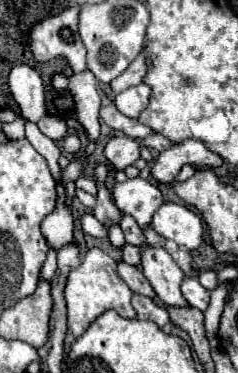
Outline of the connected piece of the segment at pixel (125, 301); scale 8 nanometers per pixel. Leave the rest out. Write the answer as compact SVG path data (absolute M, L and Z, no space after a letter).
M93 248L85 254L81 264L69 272L65 282L65 302L69 310L69 330L73 336L81 336L89 324L101 316L105 310L115 310L123 318L135 318L135 310L131 306L133 292L123 284L123 278L117 272L117 262L99 248Z

